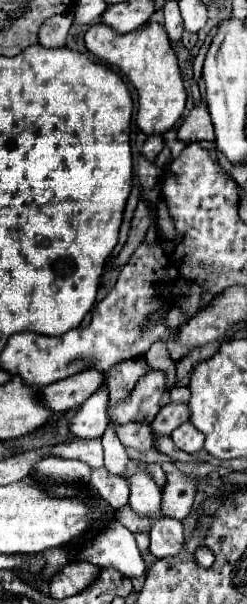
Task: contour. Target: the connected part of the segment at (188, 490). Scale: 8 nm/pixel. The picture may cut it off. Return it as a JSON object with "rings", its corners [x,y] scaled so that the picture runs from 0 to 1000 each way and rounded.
{"rings":[[[652,765],[652,775],[676,785],[676,808],[660,811],[660,851],[741,861],[773,848],[789,801],[765,788],[733,785],[700,765]]]}

